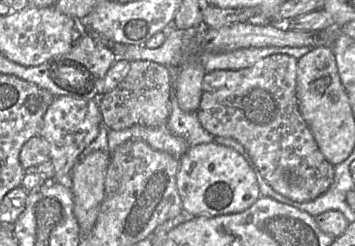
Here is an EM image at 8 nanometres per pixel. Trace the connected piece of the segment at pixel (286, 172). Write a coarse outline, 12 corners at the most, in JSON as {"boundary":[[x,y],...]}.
{"boundary":[[298,59],[203,78],[197,117],[280,195],[324,194],[334,165],[296,97]]}

